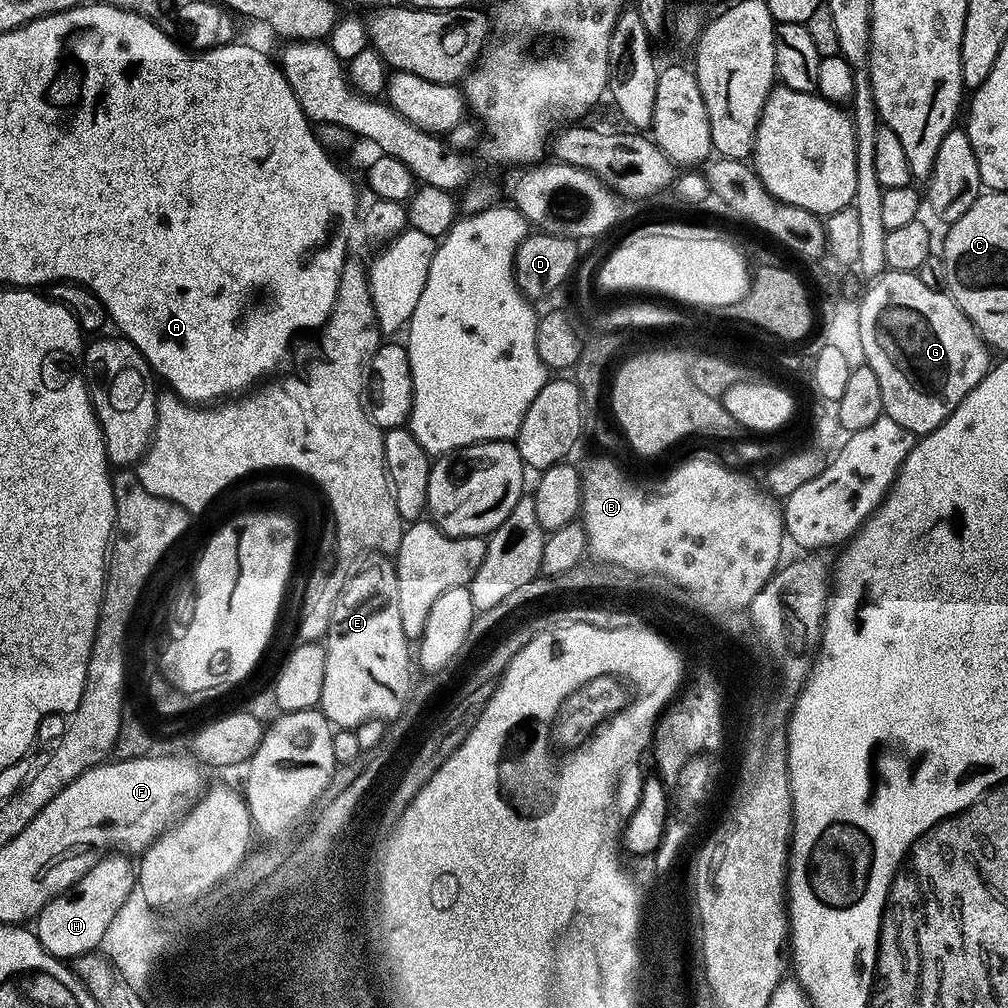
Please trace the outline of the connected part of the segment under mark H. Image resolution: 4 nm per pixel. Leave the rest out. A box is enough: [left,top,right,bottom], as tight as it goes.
[34,854,138,958]

